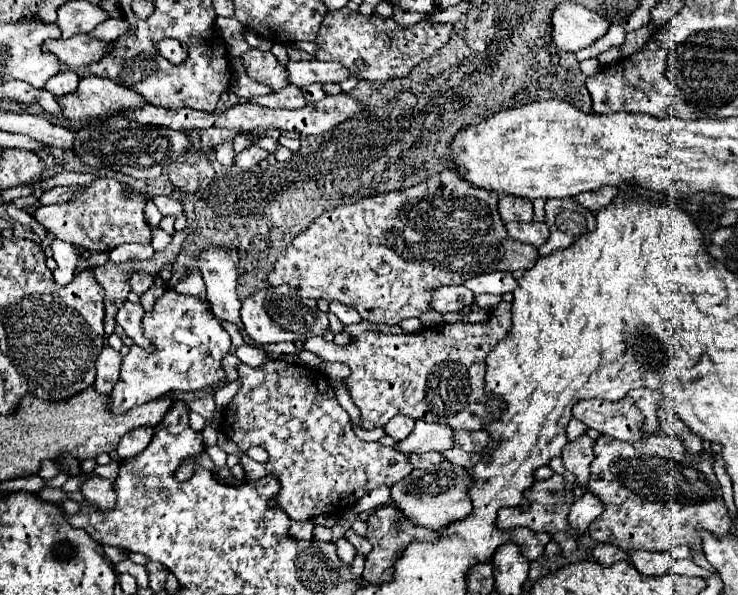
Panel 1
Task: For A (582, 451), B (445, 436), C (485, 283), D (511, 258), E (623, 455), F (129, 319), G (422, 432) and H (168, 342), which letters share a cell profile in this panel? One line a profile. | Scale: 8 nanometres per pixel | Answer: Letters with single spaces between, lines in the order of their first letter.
A
B G
C
D
E
F
H

